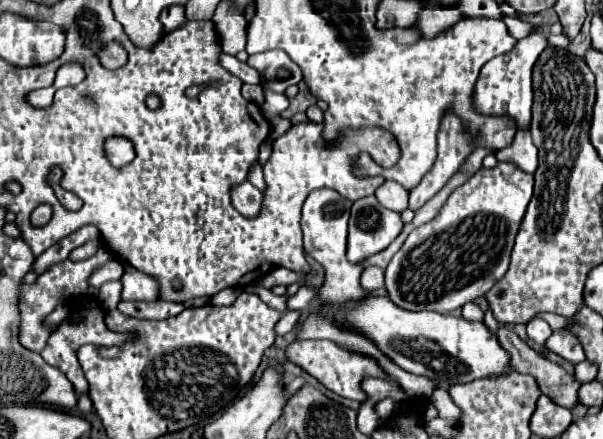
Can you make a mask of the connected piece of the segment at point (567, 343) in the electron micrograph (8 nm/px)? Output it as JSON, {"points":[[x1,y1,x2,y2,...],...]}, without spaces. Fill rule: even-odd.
{"points":[[553,331,553,335,545,343,545,349,557,353,559,357,567,359,573,365,577,365,585,359,585,353,583,353,579,339,567,331]]}

